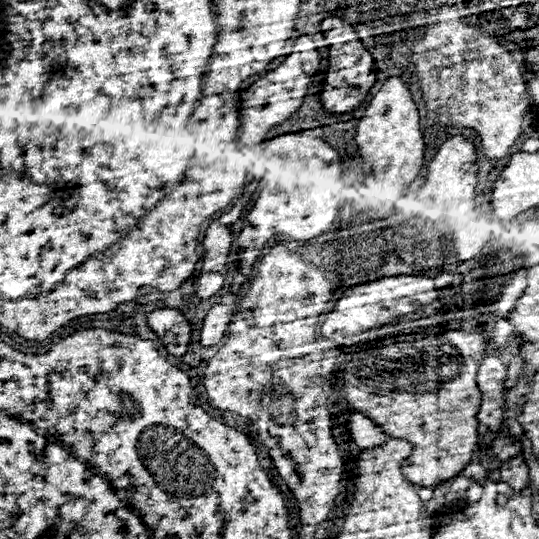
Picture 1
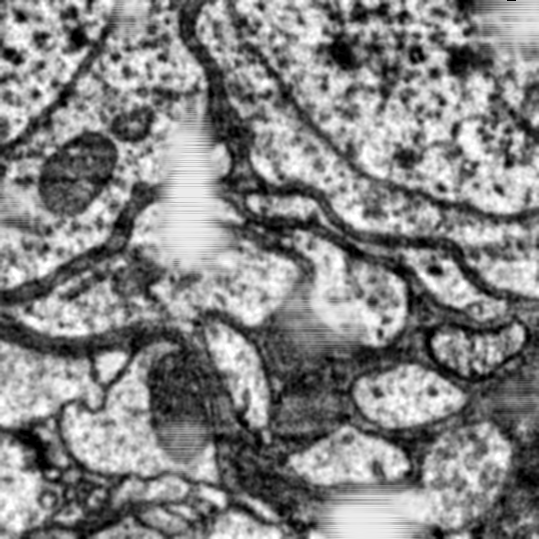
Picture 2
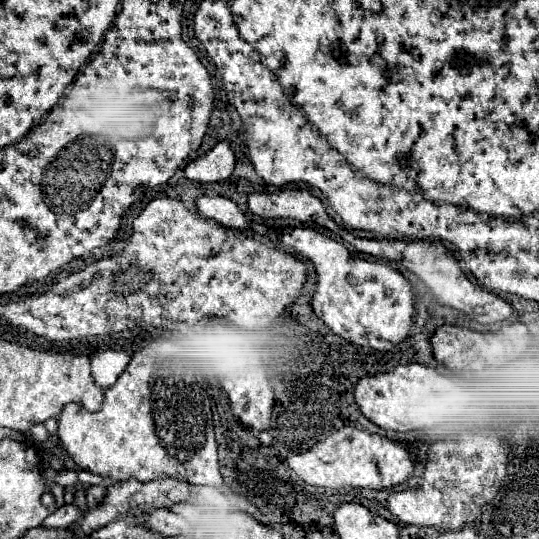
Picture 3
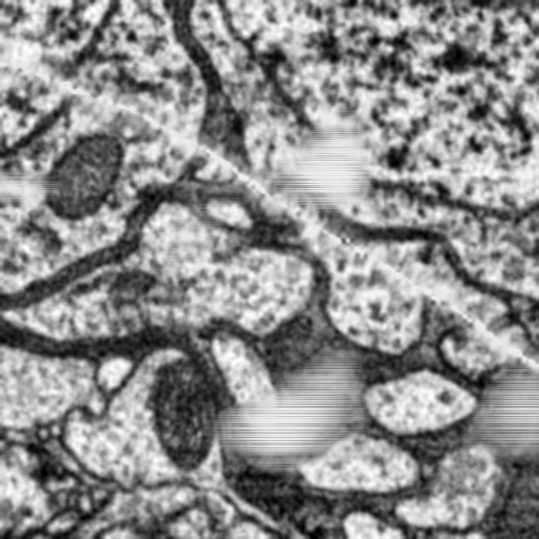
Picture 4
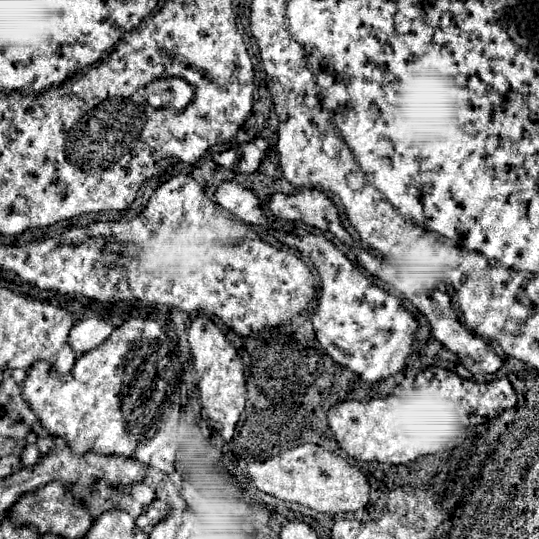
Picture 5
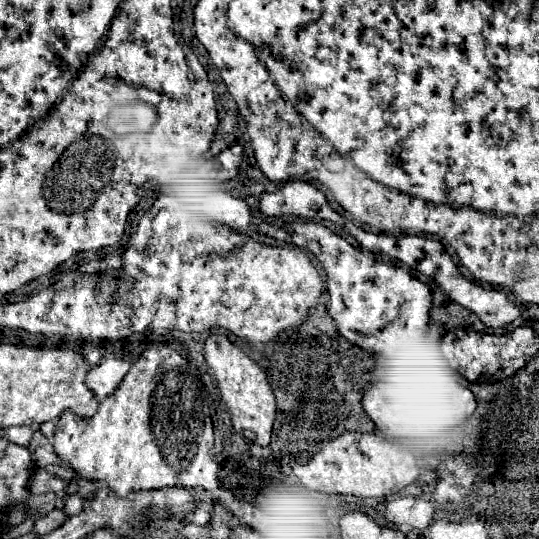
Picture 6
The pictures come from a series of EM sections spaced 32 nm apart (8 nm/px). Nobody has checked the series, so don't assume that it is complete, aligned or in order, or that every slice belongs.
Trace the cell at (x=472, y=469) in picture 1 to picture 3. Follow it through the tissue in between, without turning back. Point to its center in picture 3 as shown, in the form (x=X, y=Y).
(x=66, y=478)

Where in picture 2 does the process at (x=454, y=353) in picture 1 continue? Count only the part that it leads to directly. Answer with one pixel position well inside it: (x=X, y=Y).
(x=160, y=398)

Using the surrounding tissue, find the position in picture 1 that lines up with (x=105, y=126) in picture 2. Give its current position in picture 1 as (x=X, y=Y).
(x=129, y=432)

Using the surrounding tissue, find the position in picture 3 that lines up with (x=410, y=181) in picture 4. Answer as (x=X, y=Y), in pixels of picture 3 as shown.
(x=416, y=184)

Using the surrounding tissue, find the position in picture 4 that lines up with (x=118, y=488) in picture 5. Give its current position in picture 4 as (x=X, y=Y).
(x=176, y=519)

